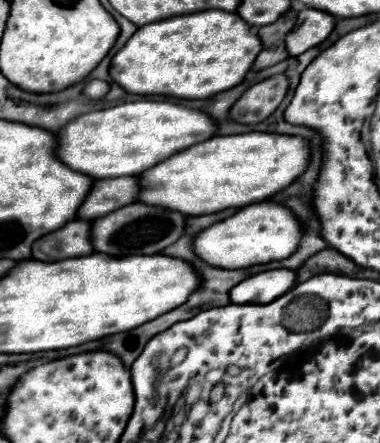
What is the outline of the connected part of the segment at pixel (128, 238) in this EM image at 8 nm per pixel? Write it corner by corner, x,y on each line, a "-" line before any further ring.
130,203
128,207
120,207
100,219
96,223
92,221
92,247
96,247
96,253
106,253
112,257
124,257
124,255
156,255
164,247
172,245
184,231
186,217
162,209
162,207
150,207
144,203

